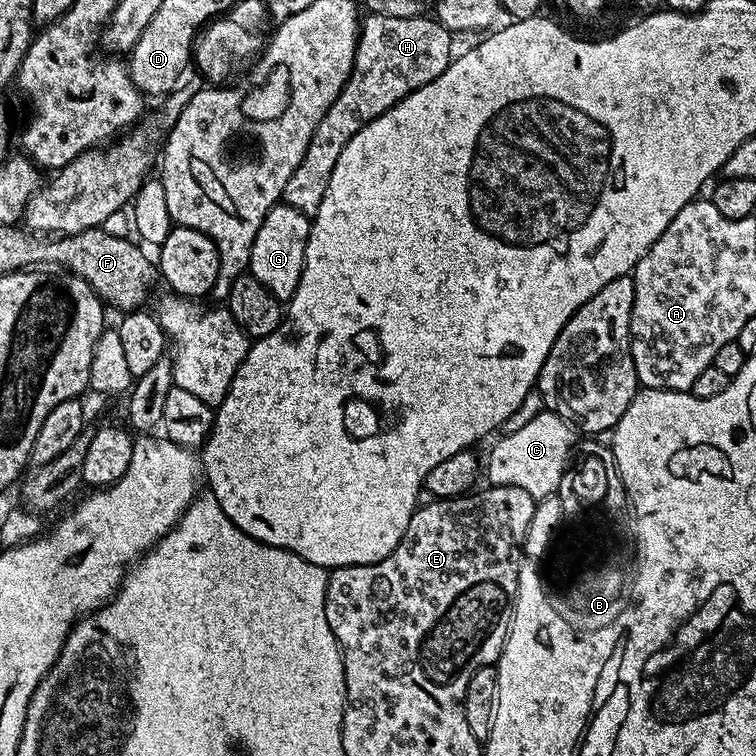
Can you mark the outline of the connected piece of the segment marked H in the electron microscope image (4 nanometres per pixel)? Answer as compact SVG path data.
M368 14L363 17L350 78L342 86L338 98L334 98L330 110L326 110L322 122L318 122L318 130L314 130L310 146L306 146L302 162L298 162L298 170L290 174L290 182L286 182L282 197L283 203L294 206L309 218L315 216L318 206L322 206L326 186L330 186L330 174L334 174L338 154L346 150L346 142L350 142L350 138L354 138L362 126L374 122L374 118L386 114L386 110L402 102L402 98L426 86L426 82L434 82L438 74L448 69L454 59L453 33L439 20L428 16L421 14L410 18L394 18Z

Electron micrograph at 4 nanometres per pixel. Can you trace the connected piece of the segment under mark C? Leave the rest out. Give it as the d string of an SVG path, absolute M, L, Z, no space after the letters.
M540 410L537 416L529 418L525 424L517 426L513 432L505 431L500 441L488 452L486 474L489 485L519 486L536 501L545 500L557 491L560 483L565 483L566 469L570 464L568 451L573 451L578 440L578 432L569 421L556 412Z

